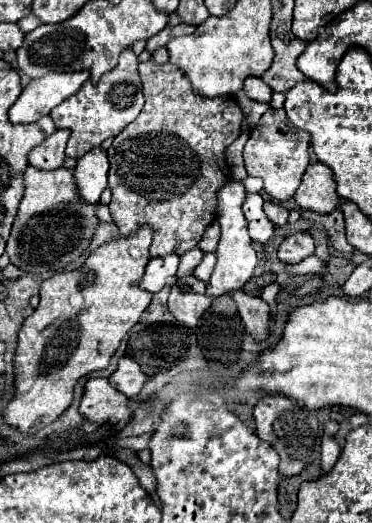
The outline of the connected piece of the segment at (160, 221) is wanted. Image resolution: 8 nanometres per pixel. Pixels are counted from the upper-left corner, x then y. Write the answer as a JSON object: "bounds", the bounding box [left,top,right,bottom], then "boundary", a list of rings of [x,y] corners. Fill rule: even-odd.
{"bounds":[107,62,243,258],"boundary":[[[139,62],[139,74],[143,82],[145,106],[135,122],[121,130],[107,150],[111,162],[109,188],[113,192],[109,210],[123,236],[131,236],[141,226],[149,226],[153,230],[153,242],[149,246],[151,258],[167,254],[181,256],[197,246],[205,228],[215,220],[217,190],[231,180],[229,166],[225,162],[225,150],[241,134],[243,114],[235,96],[205,98],[201,94],[193,94],[185,74],[181,74],[181,70],[169,62]]]}

